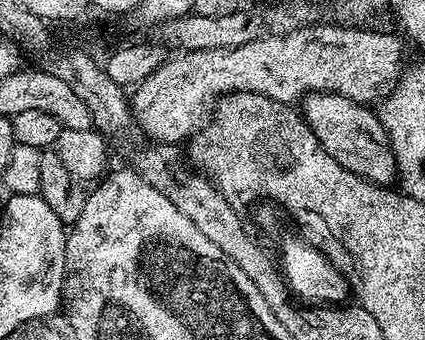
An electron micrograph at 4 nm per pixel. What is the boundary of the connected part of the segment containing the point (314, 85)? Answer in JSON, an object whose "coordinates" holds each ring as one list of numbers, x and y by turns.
{"coordinates":[[307,25,287,35,265,35,263,39,248,41,248,45,171,54,143,83,133,88,128,99,133,122,136,127,138,123,147,140,181,144,211,118,218,100,233,91,260,93,287,105,297,104,312,91,331,91,367,105,377,104,389,95,404,70,402,43,396,36,386,31,361,31,363,28,358,25,314,26]]}

